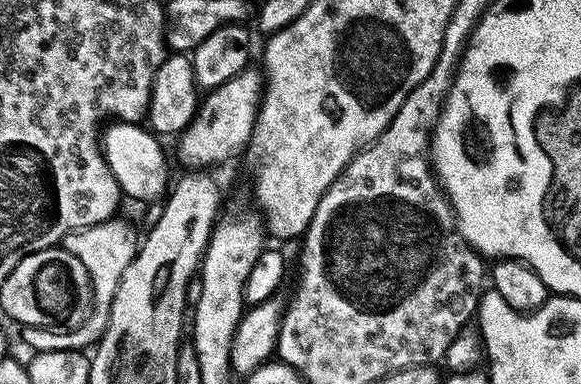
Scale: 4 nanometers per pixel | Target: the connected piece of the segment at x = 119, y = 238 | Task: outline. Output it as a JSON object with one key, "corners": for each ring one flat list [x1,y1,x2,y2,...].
{"corners":[[111,217,84,229,77,229,62,238,61,248,74,255,90,277,92,285,92,306,86,319,78,328,70,330,51,330,40,326,23,326,23,341,32,348,33,352,46,350,85,350,96,344,104,334,106,323,109,321,109,309,113,303,118,283,121,282,122,272,133,261,140,242,137,226,119,217]]}

